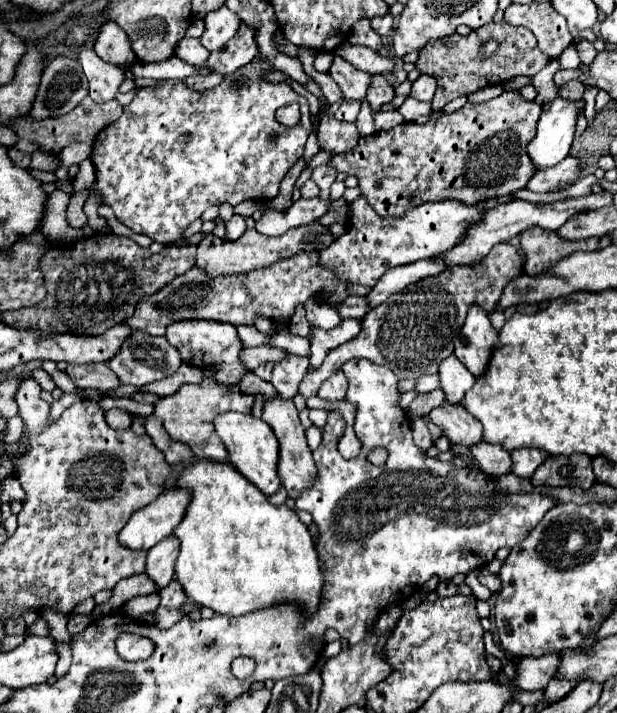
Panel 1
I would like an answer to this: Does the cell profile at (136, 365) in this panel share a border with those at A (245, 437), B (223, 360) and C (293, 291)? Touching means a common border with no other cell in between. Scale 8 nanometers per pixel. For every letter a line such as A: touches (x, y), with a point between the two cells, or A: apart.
A: apart
B: touches (174, 347)
C: touches (148, 333)

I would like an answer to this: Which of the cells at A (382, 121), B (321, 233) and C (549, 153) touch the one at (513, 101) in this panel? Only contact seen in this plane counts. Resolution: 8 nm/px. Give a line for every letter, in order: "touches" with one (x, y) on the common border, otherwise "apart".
A: touches (391, 128)
B: apart
C: touches (529, 142)

